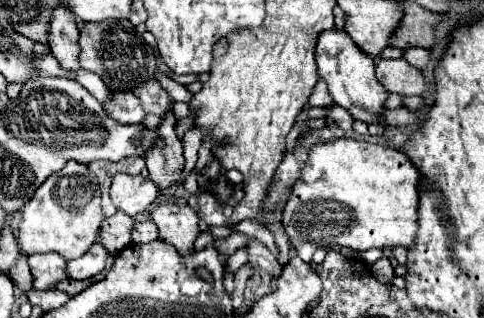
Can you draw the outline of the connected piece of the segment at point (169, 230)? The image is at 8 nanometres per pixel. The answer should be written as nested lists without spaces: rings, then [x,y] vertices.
[[[159,204],[151,212],[151,220],[159,228],[159,238],[173,244],[181,254],[193,252],[193,242],[201,234],[197,212],[185,204]]]

